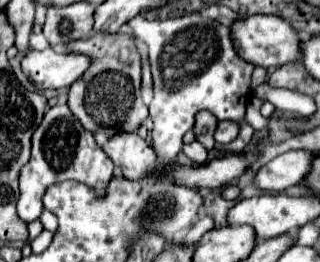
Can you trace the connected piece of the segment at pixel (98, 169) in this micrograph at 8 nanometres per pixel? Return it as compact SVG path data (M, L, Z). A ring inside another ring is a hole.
M54 105L46 111L42 123L32 135L32 157L20 171L20 199L18 199L18 215L24 223L36 221L42 213L42 197L48 187L62 181L80 181L96 189L98 195L104 195L104 189L112 177L114 165L104 155L104 151L96 145L90 131L82 127L82 123L72 115L68 105Z

